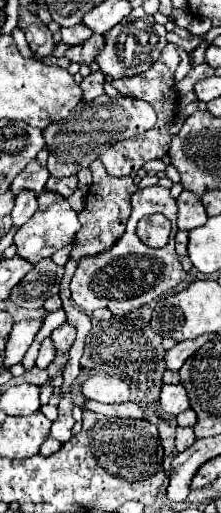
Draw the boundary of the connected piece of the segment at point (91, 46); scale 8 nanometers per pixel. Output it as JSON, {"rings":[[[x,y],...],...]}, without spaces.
{"rings":[[[93,35],[91,39],[87,39],[85,43],[79,43],[79,45],[75,45],[75,47],[69,47],[67,51],[65,51],[65,57],[69,59],[69,61],[75,61],[75,63],[79,63],[79,65],[89,65],[93,59],[95,59],[95,55],[101,51],[101,47],[103,47],[105,43],[103,43],[103,37],[101,35]]]}

